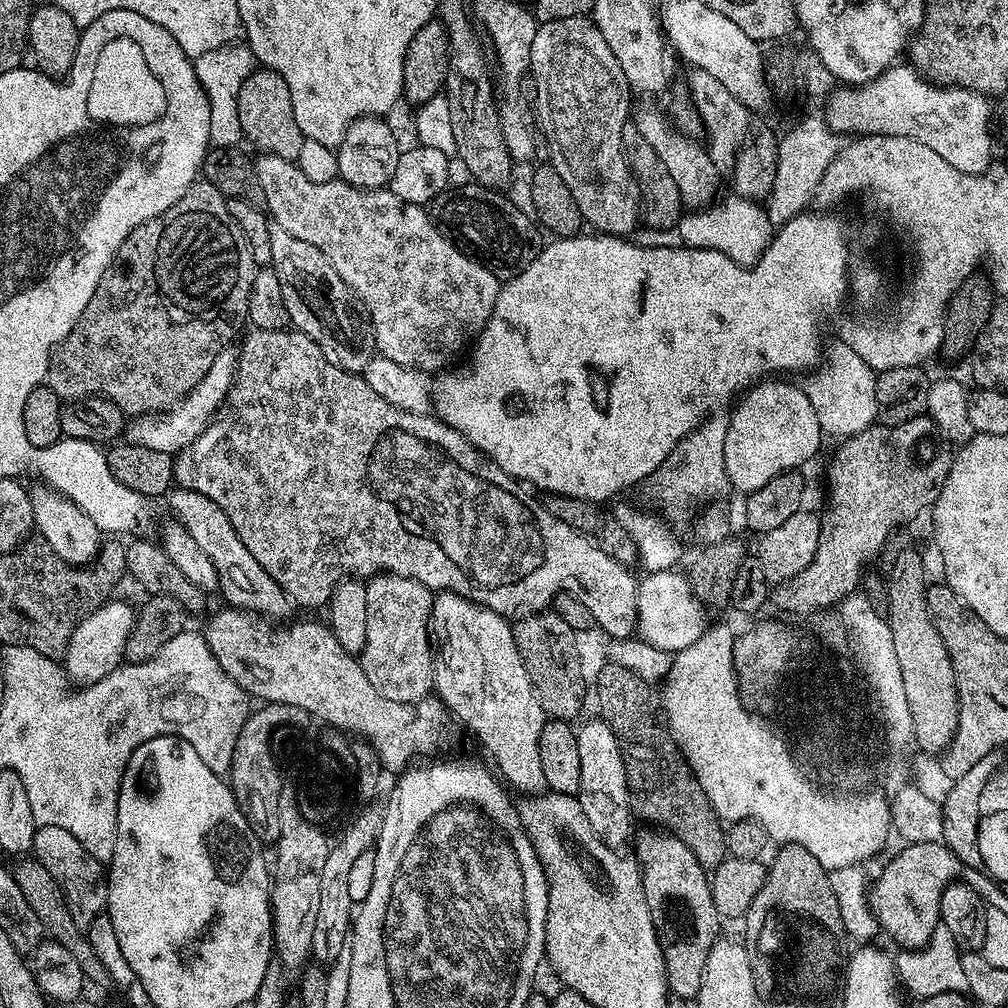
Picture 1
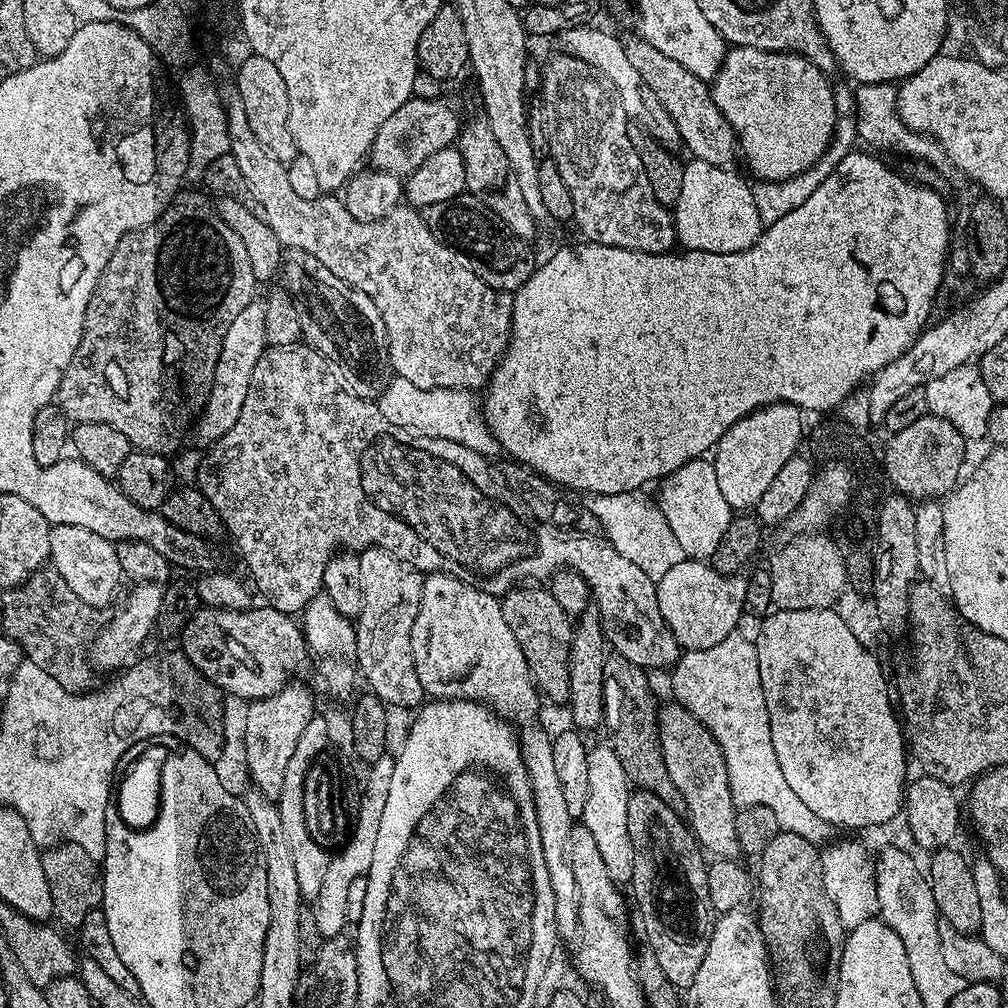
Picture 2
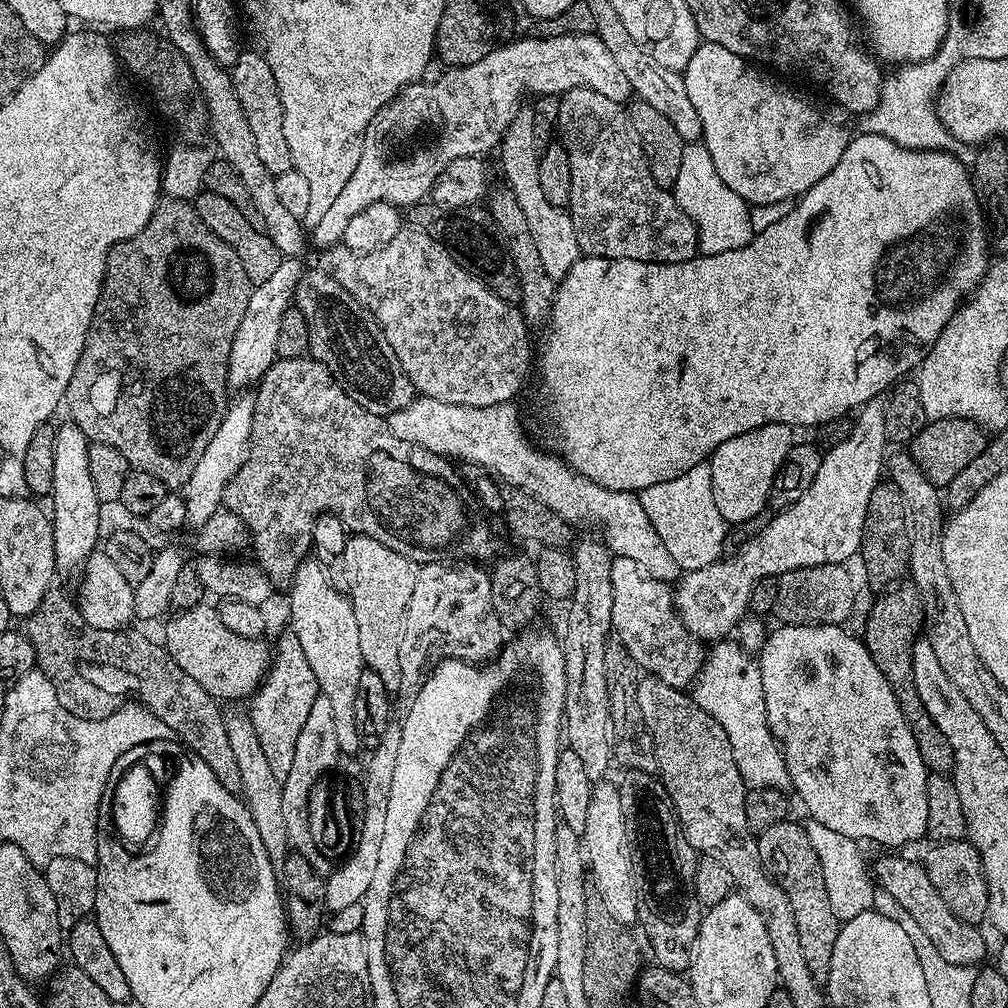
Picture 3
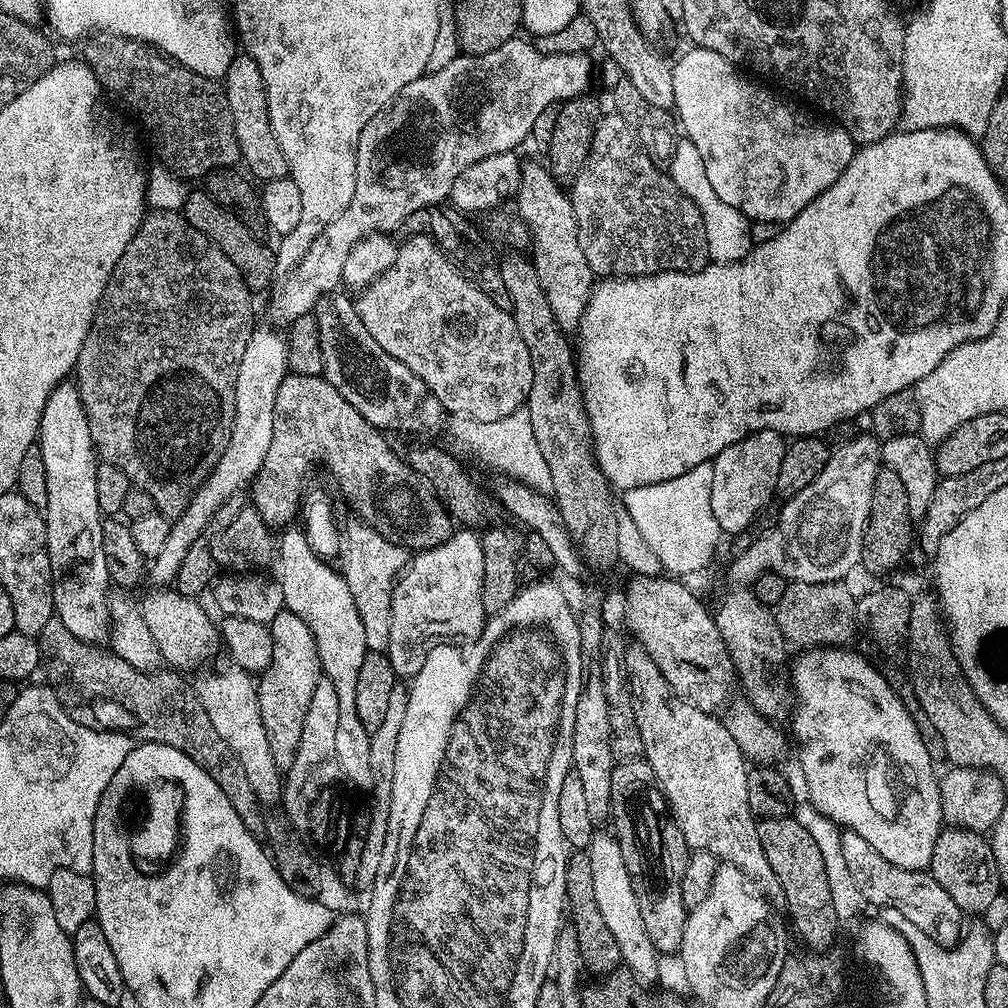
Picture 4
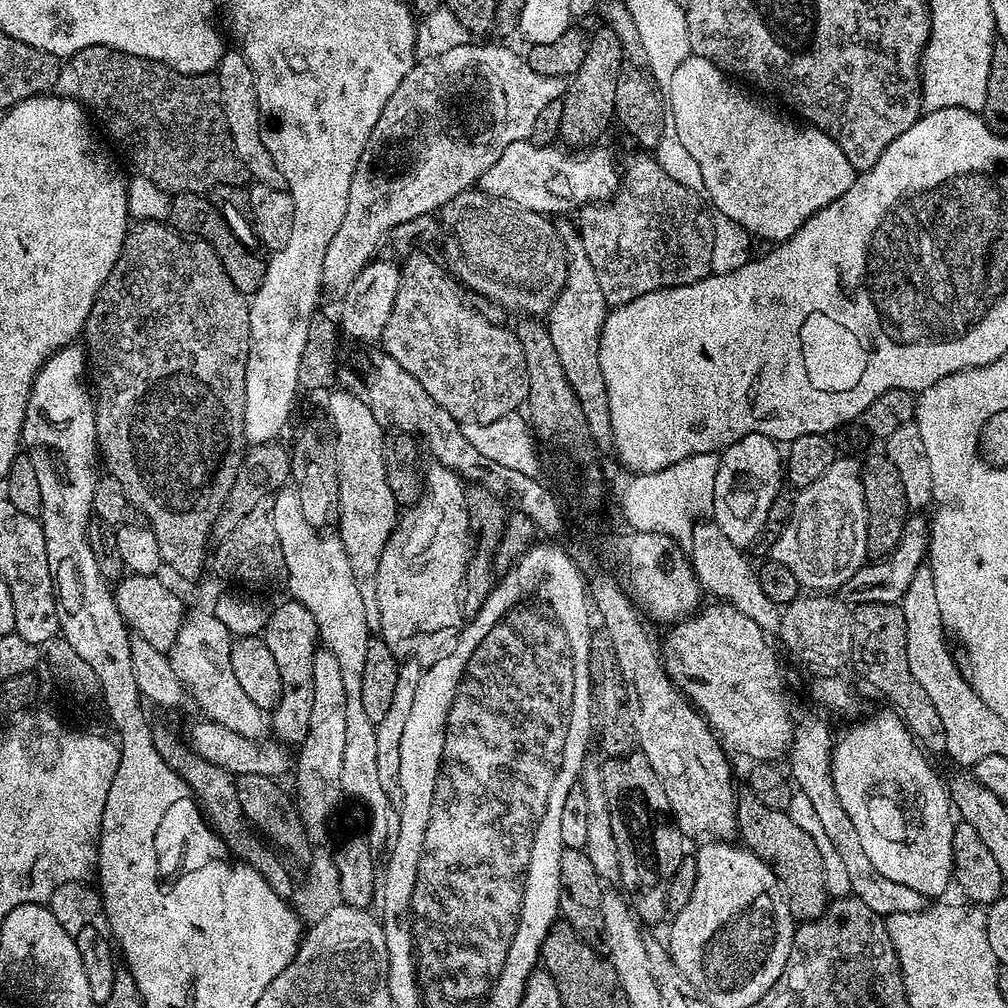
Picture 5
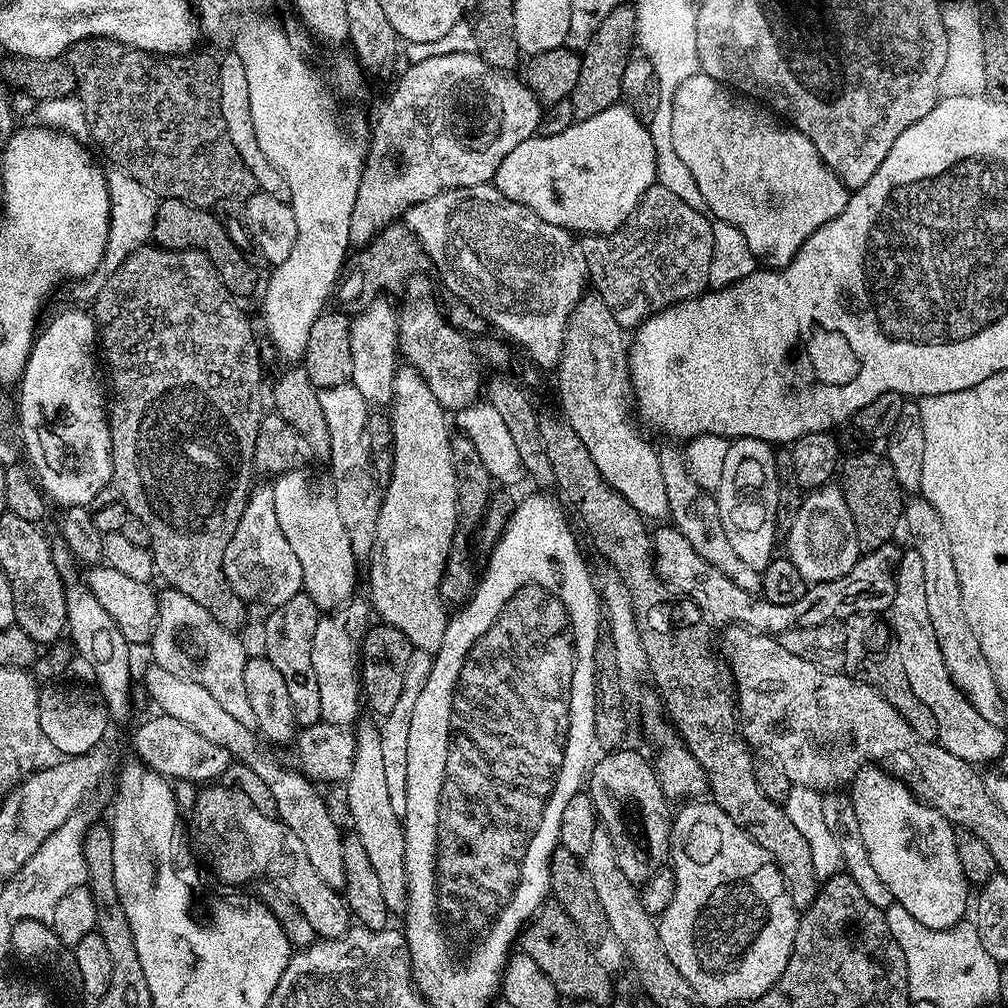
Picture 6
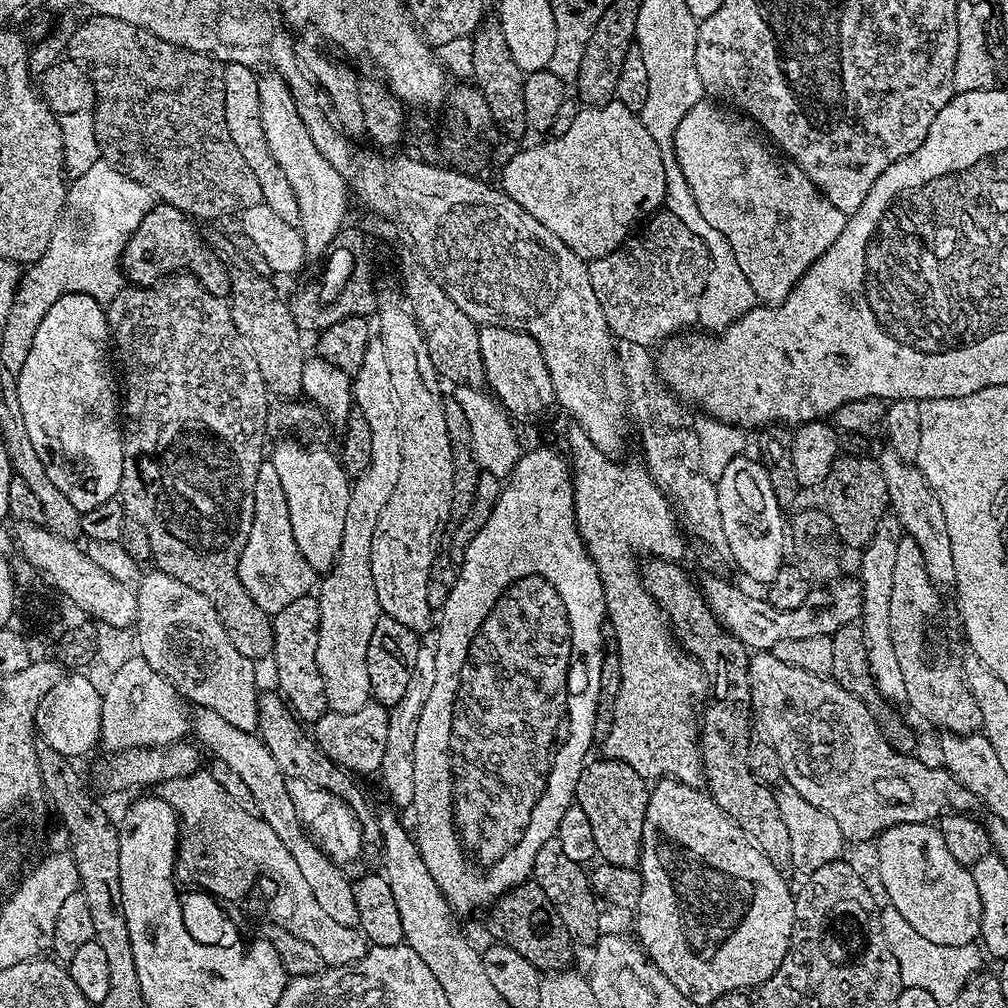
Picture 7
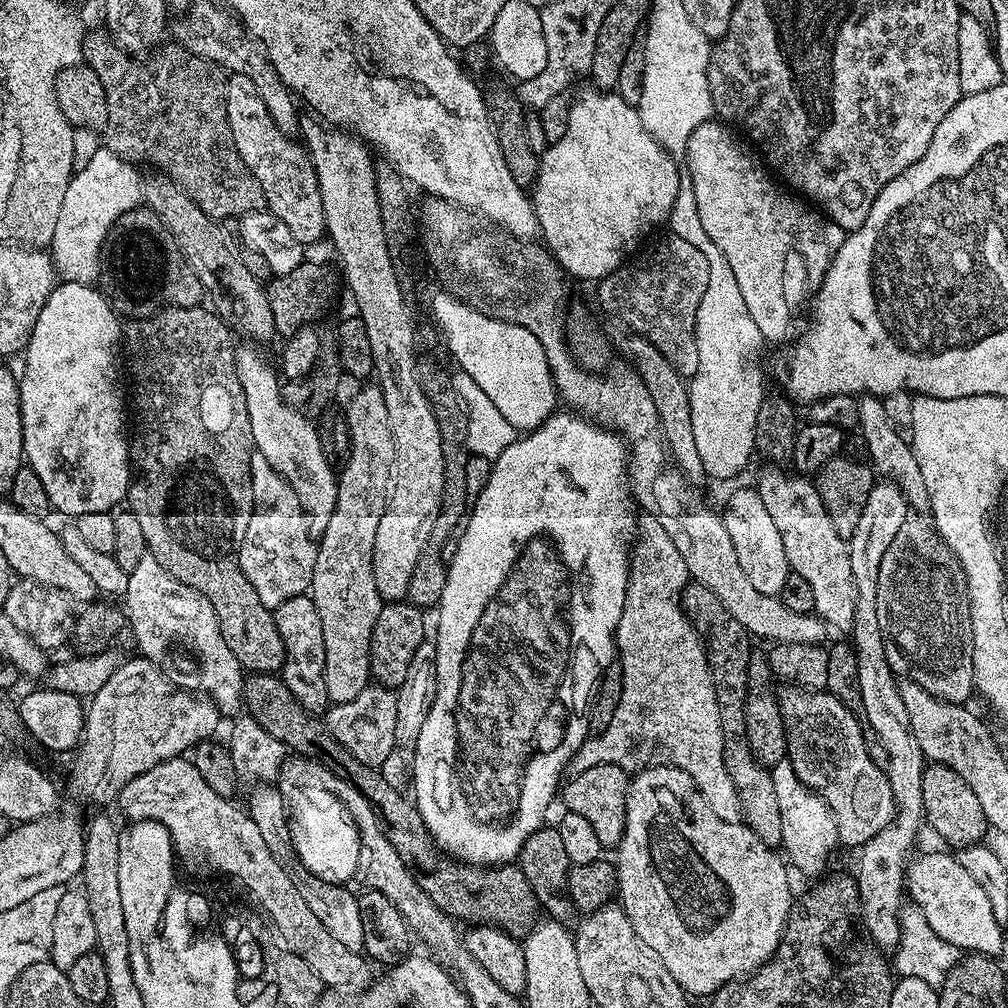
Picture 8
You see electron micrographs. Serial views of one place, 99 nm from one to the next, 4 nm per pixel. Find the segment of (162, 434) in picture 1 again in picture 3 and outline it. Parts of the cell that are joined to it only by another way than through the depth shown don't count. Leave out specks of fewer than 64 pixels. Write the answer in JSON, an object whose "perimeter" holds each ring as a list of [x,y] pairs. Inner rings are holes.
{"perimeter":[[[296,258],[281,259],[278,270],[274,270],[274,274],[270,278],[266,278],[266,282],[255,285],[250,294],[250,302],[246,302],[246,314],[242,314],[242,322],[238,322],[238,330],[234,334],[234,342],[230,350],[230,362],[228,363],[228,386],[232,390],[244,390],[249,386],[255,386],[260,383],[260,379],[266,374],[266,370],[275,360],[276,347],[278,346],[278,326],[282,322],[282,314],[286,314],[288,308],[293,307],[296,287],[302,278],[300,272],[301,261]]]}

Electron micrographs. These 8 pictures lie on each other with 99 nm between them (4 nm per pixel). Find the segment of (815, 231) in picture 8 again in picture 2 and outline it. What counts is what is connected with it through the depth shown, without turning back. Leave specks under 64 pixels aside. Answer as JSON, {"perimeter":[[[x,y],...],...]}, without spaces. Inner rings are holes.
{"perimeter":[[[729,47],[724,54],[724,61],[720,67],[720,72],[711,81],[712,97],[718,106],[718,110],[722,110],[722,114],[728,120],[735,139],[738,141],[738,152],[744,155],[744,160],[748,163],[748,168],[757,177],[760,182],[779,182],[799,175],[808,168],[814,166],[816,162],[823,156],[828,144],[832,140],[835,133],[836,110],[833,87],[828,86],[828,80],[825,73],[818,66],[814,66],[814,62],[810,62],[805,56],[799,56],[796,52],[767,52],[766,50],[758,50],[757,48],[738,48]]]}

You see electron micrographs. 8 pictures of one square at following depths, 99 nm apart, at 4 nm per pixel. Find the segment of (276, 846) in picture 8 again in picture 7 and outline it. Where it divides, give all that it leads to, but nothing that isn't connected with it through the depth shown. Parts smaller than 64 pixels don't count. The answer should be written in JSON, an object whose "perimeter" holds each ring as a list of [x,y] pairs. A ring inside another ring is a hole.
{"perimeter":[[[197,707],[195,709],[190,720],[190,728],[194,734],[196,731],[197,738],[195,739],[205,749],[208,747],[215,759],[228,763],[235,774],[242,778],[243,791],[245,793],[248,791],[252,795],[257,808],[255,811],[260,819],[268,823],[270,830],[274,830],[274,834],[278,834],[278,838],[282,840],[282,846],[286,846],[294,862],[298,862],[298,870],[302,870],[302,878],[306,878],[306,883],[310,886],[310,894],[314,894],[318,906],[322,906],[322,910],[326,910],[326,914],[330,914],[334,922],[345,924],[348,928],[356,928],[358,906],[354,906],[352,880],[344,877],[343,870],[336,865],[337,861],[328,856],[308,835],[298,818],[282,770],[278,768],[273,755],[259,736],[246,730],[238,730],[238,726],[230,726],[226,718],[214,714],[214,710],[209,708]]]}

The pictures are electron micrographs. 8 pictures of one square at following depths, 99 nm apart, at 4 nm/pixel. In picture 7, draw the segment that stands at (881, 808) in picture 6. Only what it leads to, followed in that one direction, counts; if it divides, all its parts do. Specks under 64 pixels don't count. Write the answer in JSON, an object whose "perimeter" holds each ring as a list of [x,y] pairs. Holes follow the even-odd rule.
{"perimeter":[[[899,824],[893,828],[888,828],[881,832],[878,839],[875,841],[876,860],[880,863],[880,884],[884,887],[884,892],[888,895],[887,903],[894,907],[898,914],[902,916],[910,926],[914,926],[914,930],[918,934],[922,934],[922,938],[926,938],[926,942],[938,942],[938,946],[946,946],[947,948],[963,948],[969,947],[968,943],[974,941],[980,934],[980,919],[982,918],[982,902],[978,894],[978,886],[974,886],[974,878],[971,871],[965,865],[960,864],[954,858],[954,854],[950,854],[950,850],[946,850],[946,842],[942,838],[939,827],[932,824]]]}

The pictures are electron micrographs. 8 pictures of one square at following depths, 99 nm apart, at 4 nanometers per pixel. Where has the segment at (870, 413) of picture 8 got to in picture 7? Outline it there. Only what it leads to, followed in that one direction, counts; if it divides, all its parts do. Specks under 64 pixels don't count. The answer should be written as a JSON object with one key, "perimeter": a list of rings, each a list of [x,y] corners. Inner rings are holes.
{"perimeter":[[[891,450],[878,456],[878,463],[886,478],[891,515],[898,518],[903,535],[912,536],[914,542],[918,542],[918,550],[922,550],[926,572],[933,584],[941,589],[951,589],[956,583],[954,550],[950,547],[950,529],[946,526],[946,514],[942,514],[942,502],[938,502],[934,490],[915,463],[898,458],[898,454]]]}

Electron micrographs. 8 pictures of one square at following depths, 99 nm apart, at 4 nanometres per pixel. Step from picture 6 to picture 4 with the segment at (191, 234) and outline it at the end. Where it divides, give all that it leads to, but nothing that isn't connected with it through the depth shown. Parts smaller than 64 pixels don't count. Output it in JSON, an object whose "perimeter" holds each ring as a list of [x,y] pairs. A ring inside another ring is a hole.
{"perimeter":[[[192,190],[188,193],[182,215],[186,218],[186,222],[190,222],[190,226],[194,226],[194,230],[206,234],[212,247],[226,254],[226,258],[230,258],[230,262],[238,266],[238,274],[242,274],[242,282],[246,282],[249,292],[259,294],[263,288],[273,287],[272,275],[277,275],[278,272],[276,253],[260,241],[261,237],[252,232],[243,219],[239,220],[236,212],[228,212],[222,206],[218,206],[218,202],[214,202],[214,198],[210,198],[208,192]]]}

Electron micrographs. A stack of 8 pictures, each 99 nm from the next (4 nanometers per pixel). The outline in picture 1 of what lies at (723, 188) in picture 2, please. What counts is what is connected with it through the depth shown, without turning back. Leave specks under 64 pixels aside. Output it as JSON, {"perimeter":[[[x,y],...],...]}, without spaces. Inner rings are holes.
{"perimeter":[[[735,194],[719,200],[681,215],[679,243],[685,248],[718,250],[718,254],[726,254],[726,258],[745,266],[757,264],[774,235],[773,224],[765,209],[757,201]]]}

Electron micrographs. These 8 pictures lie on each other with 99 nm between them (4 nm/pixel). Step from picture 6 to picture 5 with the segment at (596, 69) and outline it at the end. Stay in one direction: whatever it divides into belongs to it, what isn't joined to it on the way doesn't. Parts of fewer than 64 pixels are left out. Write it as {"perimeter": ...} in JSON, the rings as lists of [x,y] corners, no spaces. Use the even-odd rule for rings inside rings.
{"perimeter":[[[600,26],[589,39],[586,59],[582,66],[567,81],[562,97],[562,120],[559,139],[565,145],[583,150],[595,145],[596,140],[611,124],[614,124],[616,107],[614,94],[618,91],[618,70],[626,63],[626,49],[611,28]],[[568,143],[568,144],[567,144]],[[576,144],[576,145],[572,145]]]}

